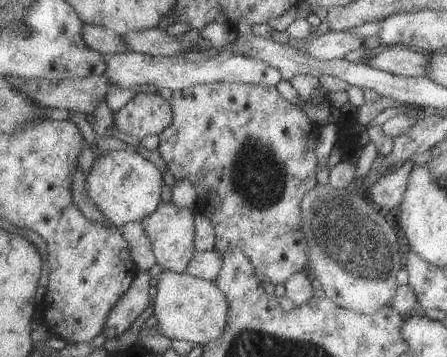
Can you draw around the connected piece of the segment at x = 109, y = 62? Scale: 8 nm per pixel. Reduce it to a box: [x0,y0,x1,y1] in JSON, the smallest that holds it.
[102,52,280,91]

